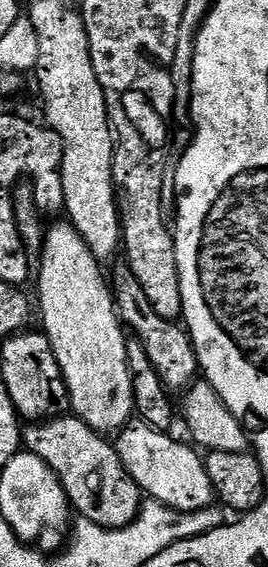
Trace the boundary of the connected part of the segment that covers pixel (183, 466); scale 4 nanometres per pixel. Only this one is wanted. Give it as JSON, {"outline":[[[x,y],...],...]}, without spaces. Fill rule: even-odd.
{"outline":[[[143,422],[125,427],[114,442],[125,470],[153,501],[165,504],[182,513],[209,509],[214,502],[214,486],[208,476],[206,463],[199,451],[189,443],[184,444],[169,433],[155,430]],[[198,454],[199,456],[198,456]]]}

